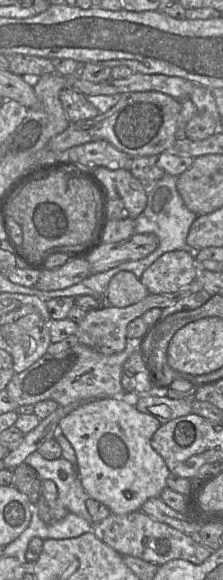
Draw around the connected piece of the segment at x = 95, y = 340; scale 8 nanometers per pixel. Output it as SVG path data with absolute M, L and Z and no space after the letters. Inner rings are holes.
M195 278L195 280L183 286L178 291L161 293L161 294L148 293L148 295L145 298L127 307L119 308L119 307L110 306L103 309L94 309L91 311L87 311L85 317L78 324L76 336L80 343L87 345L90 348L102 354L112 355L115 353L119 353L125 349L128 341L126 331L129 322L131 322L135 318L142 317L142 315L146 311L152 308L163 309L167 306L176 303L178 300L194 292L198 292L202 289L203 289L202 283Z

